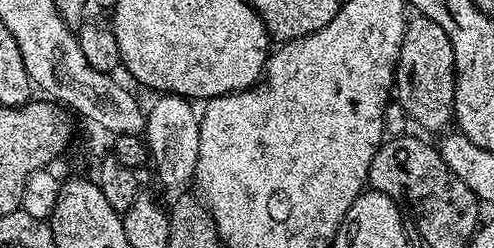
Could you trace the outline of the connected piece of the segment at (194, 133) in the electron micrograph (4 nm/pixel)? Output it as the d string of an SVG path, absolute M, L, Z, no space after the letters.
M162 94L157 99L145 113L144 139L150 149L149 163L152 168L154 164L154 172L164 187L182 188L193 181L196 162L200 158L200 112L184 96Z

